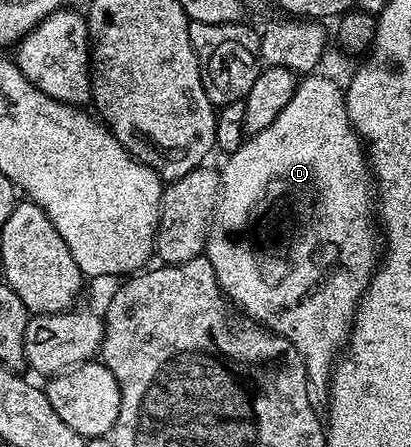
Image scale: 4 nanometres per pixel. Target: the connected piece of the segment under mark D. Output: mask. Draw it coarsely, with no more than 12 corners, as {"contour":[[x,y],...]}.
{"contour":[[311,73],[221,167],[205,258],[311,373],[381,263],[347,96]]}

